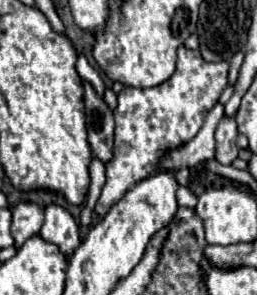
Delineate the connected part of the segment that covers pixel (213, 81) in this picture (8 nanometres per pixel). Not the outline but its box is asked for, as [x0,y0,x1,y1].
[95,45,229,217]

